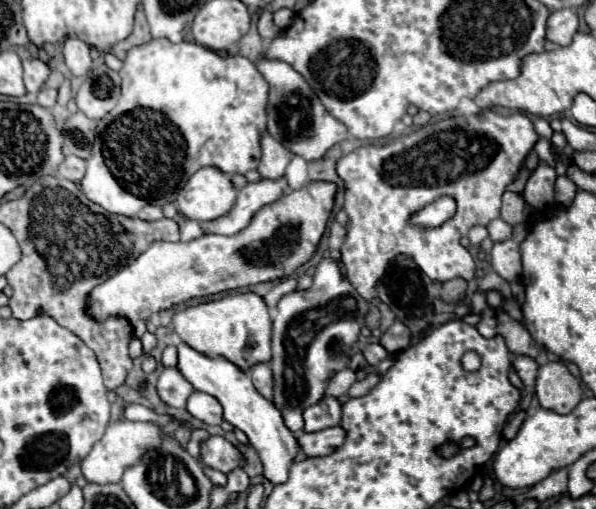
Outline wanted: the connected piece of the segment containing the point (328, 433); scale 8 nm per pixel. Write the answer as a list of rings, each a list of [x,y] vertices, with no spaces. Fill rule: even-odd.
[[[342,426],[326,428],[312,434],[306,434],[306,432],[298,434],[298,444],[308,456],[326,456],[336,448],[340,448],[344,440],[346,440],[346,430]]]

